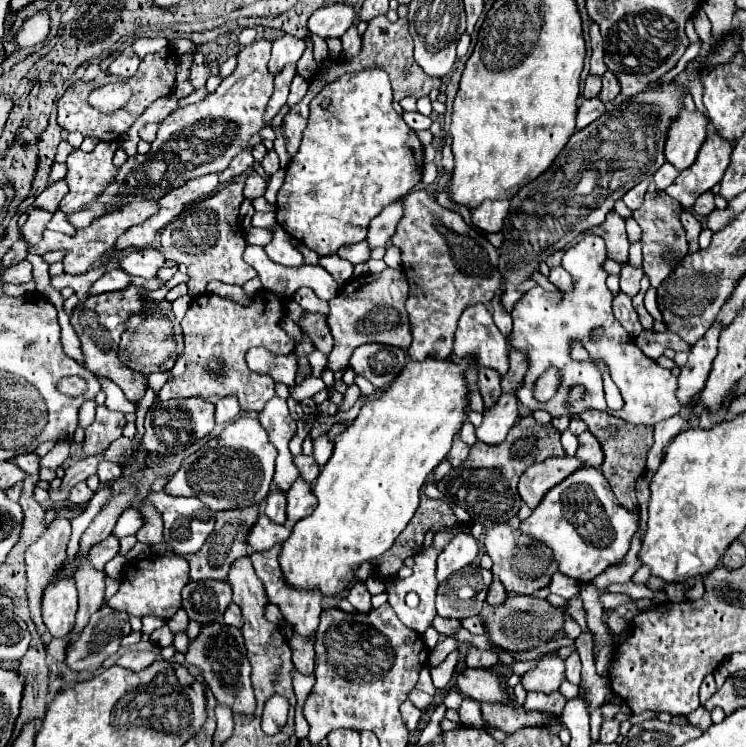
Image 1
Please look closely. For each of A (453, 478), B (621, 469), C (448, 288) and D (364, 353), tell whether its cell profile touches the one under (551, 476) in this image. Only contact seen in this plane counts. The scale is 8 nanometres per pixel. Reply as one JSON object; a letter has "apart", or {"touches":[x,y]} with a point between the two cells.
{"A":{"touches":[528,468]},"B":"apart","C":"apart","D":"apart"}

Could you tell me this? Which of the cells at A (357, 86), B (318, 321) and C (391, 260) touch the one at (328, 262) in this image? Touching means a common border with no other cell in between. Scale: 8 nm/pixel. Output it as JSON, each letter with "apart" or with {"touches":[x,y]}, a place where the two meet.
{"A":{"touches":[328,254]},"B":"apart","C":"apart"}

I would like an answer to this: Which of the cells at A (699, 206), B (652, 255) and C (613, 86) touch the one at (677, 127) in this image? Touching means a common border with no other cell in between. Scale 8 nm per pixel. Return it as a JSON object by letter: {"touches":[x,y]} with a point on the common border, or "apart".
{"A":"apart","B":"apart","C":"apart"}

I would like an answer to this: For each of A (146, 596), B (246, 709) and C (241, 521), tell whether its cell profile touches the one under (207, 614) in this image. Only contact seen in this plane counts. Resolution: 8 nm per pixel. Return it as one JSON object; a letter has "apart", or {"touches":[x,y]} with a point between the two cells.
{"A":{"touches":[180,594]},"B":{"touches":[210,621]},"C":{"touches":[208,579]}}

